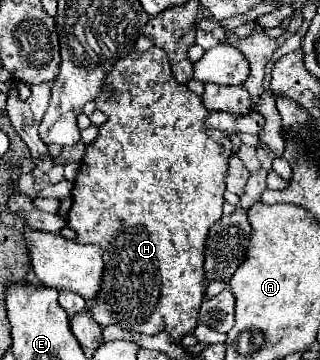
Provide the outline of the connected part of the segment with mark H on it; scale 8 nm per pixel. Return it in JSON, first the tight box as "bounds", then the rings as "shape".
{"bounds":[67,46,233,344],"shape":[[[151,46],[147,52],[137,52],[131,50],[125,58],[117,60],[111,72],[107,74],[101,92],[95,98],[95,108],[99,108],[105,116],[107,122],[99,128],[97,140],[85,146],[85,156],[81,160],[81,168],[73,186],[73,206],[67,216],[67,226],[77,232],[77,242],[87,242],[87,244],[99,244],[103,248],[103,258],[105,258],[105,278],[103,278],[103,288],[99,296],[95,298],[93,304],[93,318],[101,326],[109,324],[119,324],[125,330],[135,330],[139,334],[157,334],[161,330],[169,332],[171,338],[179,344],[183,334],[191,334],[197,326],[197,316],[199,316],[199,306],[205,294],[205,272],[203,272],[203,250],[205,250],[205,238],[209,232],[209,226],[221,218],[221,206],[223,206],[223,192],[225,192],[225,170],[227,170],[227,160],[233,154],[233,144],[227,138],[223,130],[213,130],[205,124],[207,120],[207,110],[201,102],[201,96],[191,92],[187,84],[179,84],[173,74],[171,66],[167,60],[167,54]]]}

